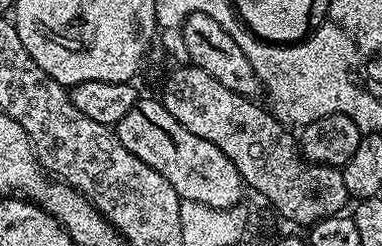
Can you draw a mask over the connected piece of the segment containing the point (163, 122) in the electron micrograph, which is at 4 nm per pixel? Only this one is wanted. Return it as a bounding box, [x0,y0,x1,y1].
[113,100,245,209]

